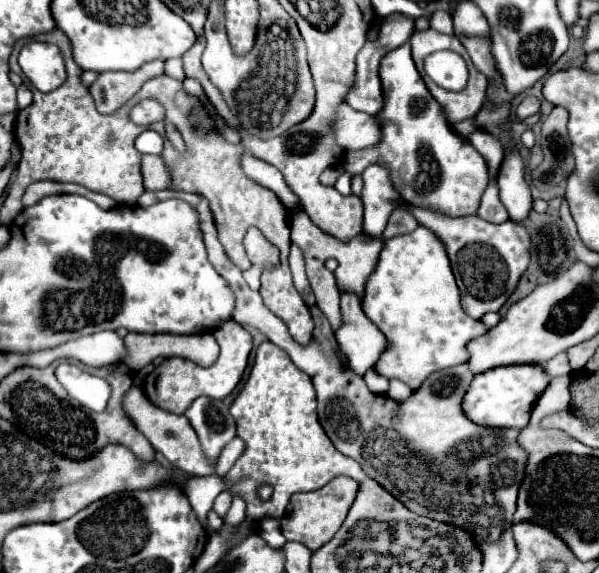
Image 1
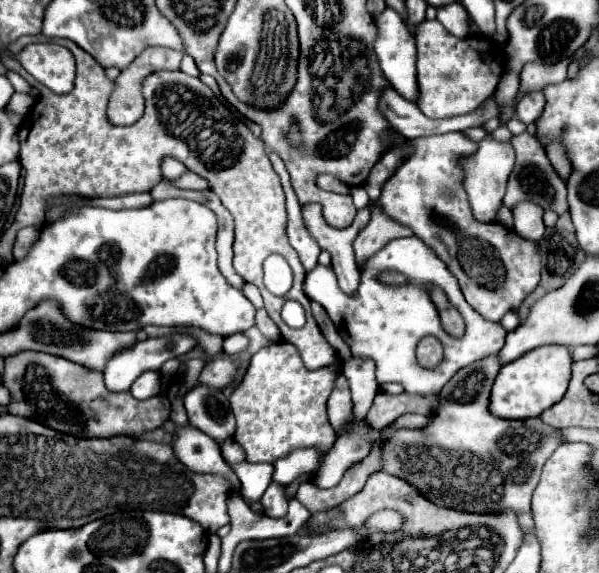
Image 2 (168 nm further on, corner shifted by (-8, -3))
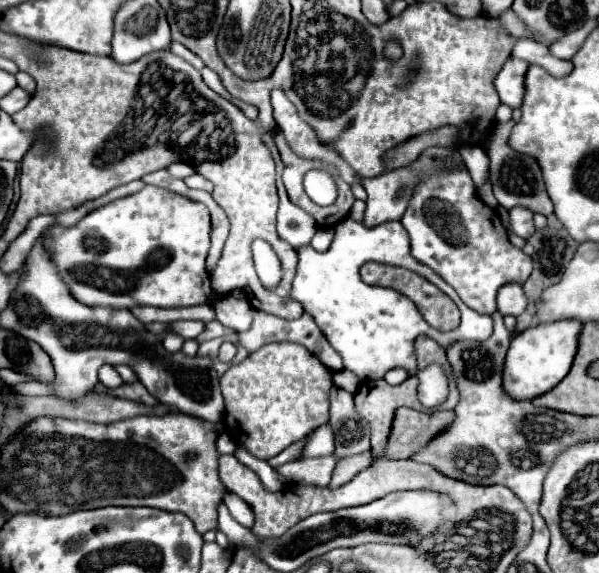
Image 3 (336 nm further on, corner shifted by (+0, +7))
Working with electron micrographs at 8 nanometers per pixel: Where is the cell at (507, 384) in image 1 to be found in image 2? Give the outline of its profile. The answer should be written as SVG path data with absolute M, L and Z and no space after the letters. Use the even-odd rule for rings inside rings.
M547 344L527 352L525 356L505 364L493 384L491 392L491 412L501 418L527 420L539 416L545 408L551 408L567 392L571 380L571 350L559 344Z

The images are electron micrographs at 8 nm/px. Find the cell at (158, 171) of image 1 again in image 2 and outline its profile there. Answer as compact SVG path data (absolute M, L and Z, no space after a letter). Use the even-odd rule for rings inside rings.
M185 172L185 176L181 176L181 180L173 180L175 186L181 186L181 188L187 188L187 190L207 190L209 184L207 180L203 180L201 176L193 174L193 172Z

